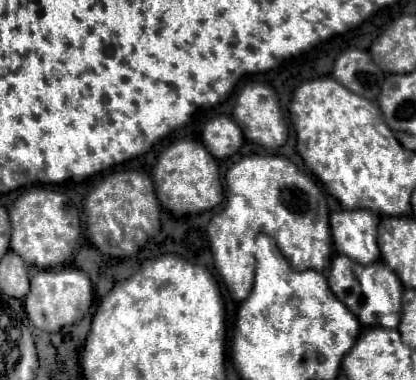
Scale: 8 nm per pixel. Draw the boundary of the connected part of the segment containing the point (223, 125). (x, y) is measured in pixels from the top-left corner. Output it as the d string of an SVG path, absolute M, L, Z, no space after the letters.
M215 116L203 128L203 146L215 158L233 156L243 144L241 128L229 116Z

